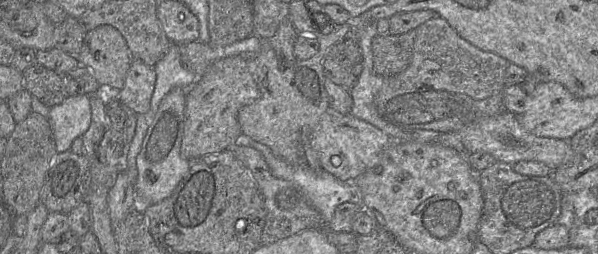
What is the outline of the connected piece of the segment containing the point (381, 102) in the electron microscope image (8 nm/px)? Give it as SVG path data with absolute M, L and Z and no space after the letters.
M440 16L414 31L410 64L404 71L384 78L375 96L376 110L384 121L405 131L456 133L478 119L506 111L503 91L508 60L472 45Z

